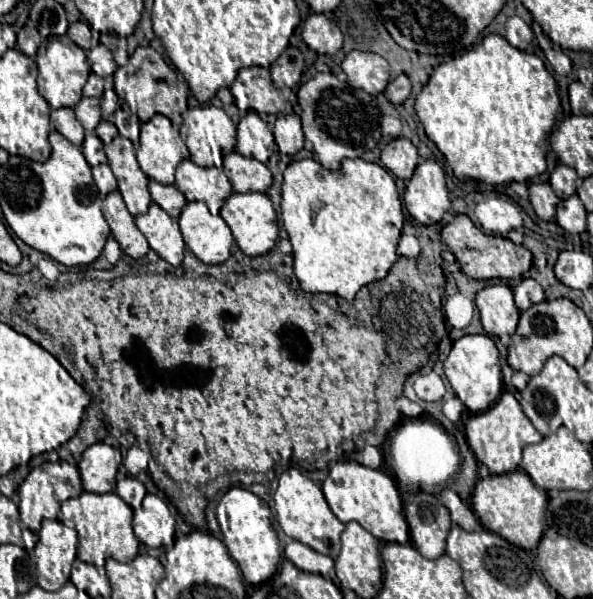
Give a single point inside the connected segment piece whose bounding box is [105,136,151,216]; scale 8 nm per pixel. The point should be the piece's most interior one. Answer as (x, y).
(132, 182)

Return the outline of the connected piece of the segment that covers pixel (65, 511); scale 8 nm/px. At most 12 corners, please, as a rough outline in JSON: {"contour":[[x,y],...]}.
{"contour":[[83,492],[61,506],[79,560],[137,556],[133,510],[117,494]]}

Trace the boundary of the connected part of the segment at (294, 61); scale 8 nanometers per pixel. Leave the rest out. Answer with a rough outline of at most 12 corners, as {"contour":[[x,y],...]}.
{"contour":[[289,46],[273,64],[277,88],[301,82],[303,54]]}

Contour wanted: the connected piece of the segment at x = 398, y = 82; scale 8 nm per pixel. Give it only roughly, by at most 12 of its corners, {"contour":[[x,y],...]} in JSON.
{"contour":[[405,74],[393,78],[385,96],[393,104],[403,104],[411,94]]}

